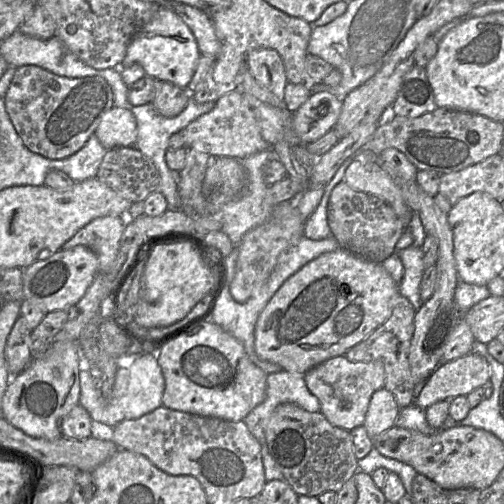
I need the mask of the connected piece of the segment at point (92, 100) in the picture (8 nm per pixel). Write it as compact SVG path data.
M36 65L16 68L3 99L25 146L49 159L63 159L77 152L95 132L102 115L114 107L112 89L102 77L68 78Z

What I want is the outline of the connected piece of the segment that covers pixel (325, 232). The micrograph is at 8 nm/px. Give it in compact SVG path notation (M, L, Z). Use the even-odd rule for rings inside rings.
M354 157L348 158L340 166L332 180L324 187L322 199L315 211L305 220L304 236L312 240L322 240L332 236L332 231L328 224L327 206L333 188L344 180L344 175L349 165L354 161Z

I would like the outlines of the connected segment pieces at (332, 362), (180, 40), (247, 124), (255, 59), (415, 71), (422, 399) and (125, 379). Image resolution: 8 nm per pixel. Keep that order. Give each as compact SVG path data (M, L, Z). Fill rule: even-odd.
M345 355L330 358L304 374L309 391L320 401L321 413L334 426L352 430L364 423L372 394L385 386L381 361L354 362Z
M158 5L152 19L131 39L120 68L138 64L149 77L187 88L201 53L193 33L182 19L171 7Z
M239 89L217 99L212 110L190 122L181 133L187 148L195 148L210 156L226 156L238 160L273 146L268 145L262 137L255 114Z
M258 48L247 53L246 68L255 80L280 101L284 101L288 83L281 56L274 49Z
M415 66L406 74L392 104L395 116L418 117L437 108L426 68Z
M469 353L439 364L413 403L426 409L439 401L451 400L459 395L467 396L489 381L490 367L486 360L478 354Z
M143 353L137 357L121 356L117 359L113 393L111 399L104 399L88 369L79 373L79 404L89 413L92 421L114 427L124 420L137 419L162 406L165 380L157 361L157 354Z

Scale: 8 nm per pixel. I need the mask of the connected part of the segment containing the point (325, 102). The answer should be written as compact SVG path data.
M328 91L312 93L293 113L293 130L303 145L310 144L330 131L337 123L343 100Z

